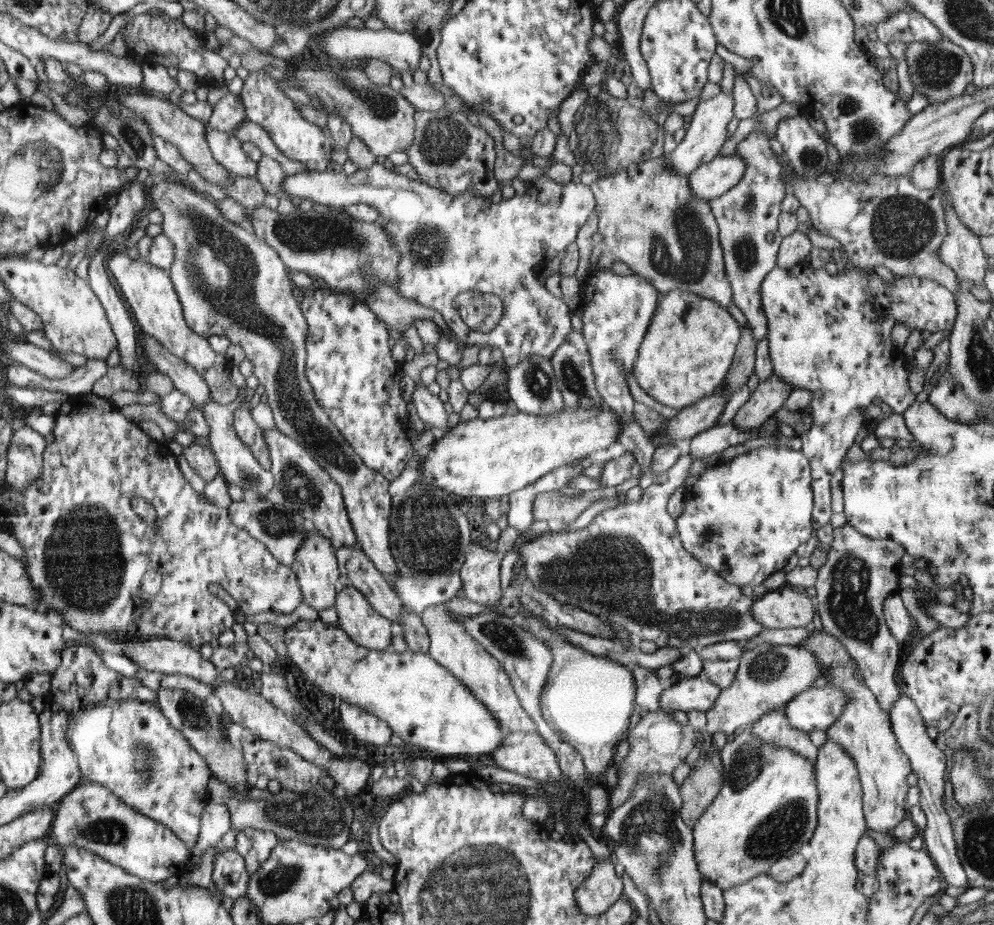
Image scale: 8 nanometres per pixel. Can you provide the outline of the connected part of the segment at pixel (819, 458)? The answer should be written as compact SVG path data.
M798 263L786 270L778 268L772 269L762 281L760 285L760 296L762 296L762 308L768 321L768 346L769 356L773 366L773 374L780 376L784 382L788 382L794 390L810 390L812 392L811 416L813 425L800 439L801 452L808 458L811 467L812 489L814 511L812 517L812 532L816 532L818 528L830 523L830 517L833 513L831 510L831 479L832 476L839 470L843 464L843 459L848 453L848 450L855 444L857 436L844 436L844 428L850 426L852 422L856 422L852 416L858 408L866 408L870 406L874 398L880 398L892 408L894 413L903 413L915 400L916 395L912 394L909 386L909 375L906 367L902 365L902 360L898 357L898 348L892 342L891 332L897 322L905 323L911 330L917 329L920 331L928 330L931 333L940 332L940 330L951 330L956 320L956 299L954 293L950 292L948 288L940 286L936 281L930 279L921 279L915 276L898 277L892 280L890 284L886 284L875 273L874 268L862 268L855 266L854 269L846 269L845 272L838 272L835 275L830 275L826 270L820 268L815 269L811 265L805 263Z

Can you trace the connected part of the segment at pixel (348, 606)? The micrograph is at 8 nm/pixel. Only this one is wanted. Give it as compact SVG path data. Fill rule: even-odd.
M352 584L336 597L339 626L360 646L386 651L392 645L390 620L371 605L367 596Z

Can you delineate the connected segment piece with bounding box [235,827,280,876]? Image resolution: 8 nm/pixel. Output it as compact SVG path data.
M252 827L244 828L237 834L235 849L242 854L248 876L262 867L279 841L272 831L256 830Z

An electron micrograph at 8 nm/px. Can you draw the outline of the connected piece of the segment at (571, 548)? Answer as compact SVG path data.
M684 454L684 457L680 456L675 466L672 466L667 472L655 475L654 484L643 490L643 495L640 496L638 502L632 502L632 504L625 502L617 508L608 508L608 510L598 514L588 526L582 529L562 529L553 533L548 530L546 533L540 533L538 537L522 543L518 550L520 550L520 559L524 562L523 567L526 569L526 577L534 583L533 586L538 586L538 588L550 594L558 602L580 607L582 610L594 613L605 622L612 622L616 626L624 626L624 630L628 630L636 642L650 640L650 642L656 642L659 647L680 648L684 654L688 651L699 653L703 646L708 646L708 644L714 644L715 642L748 641L752 637L756 637L758 633L764 632L764 626L760 626L760 622L756 622L756 618L752 618L752 605L755 604L755 598L744 595L741 587L735 585L731 580L724 579L712 568L706 567L698 559L693 558L692 554L683 546L682 539L679 537L678 523L668 514L667 504L669 497L689 476L692 464L693 461L690 456L686 456L686 454Z

